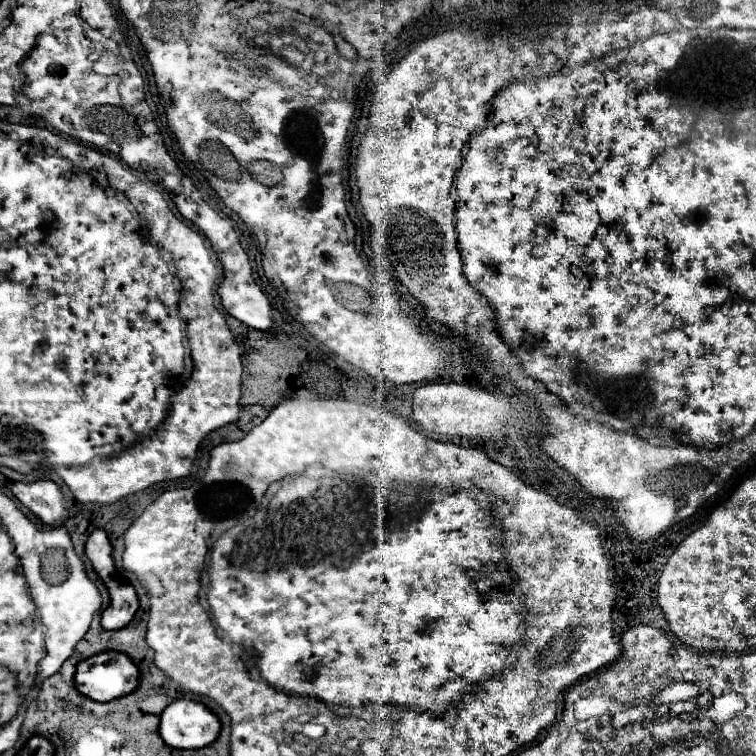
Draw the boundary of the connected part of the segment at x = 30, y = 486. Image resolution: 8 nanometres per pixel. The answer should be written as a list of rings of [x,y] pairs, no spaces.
[[[34,481],[34,483],[12,483],[12,495],[30,509],[42,525],[60,525],[68,519],[68,509],[60,487],[52,481]]]

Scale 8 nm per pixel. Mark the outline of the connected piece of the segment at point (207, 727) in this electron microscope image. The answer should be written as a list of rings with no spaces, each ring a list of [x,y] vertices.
[[[178,699],[170,703],[160,721],[160,737],[166,745],[176,749],[200,749],[210,745],[220,731],[216,717],[210,717],[208,709],[200,709],[200,703]]]

